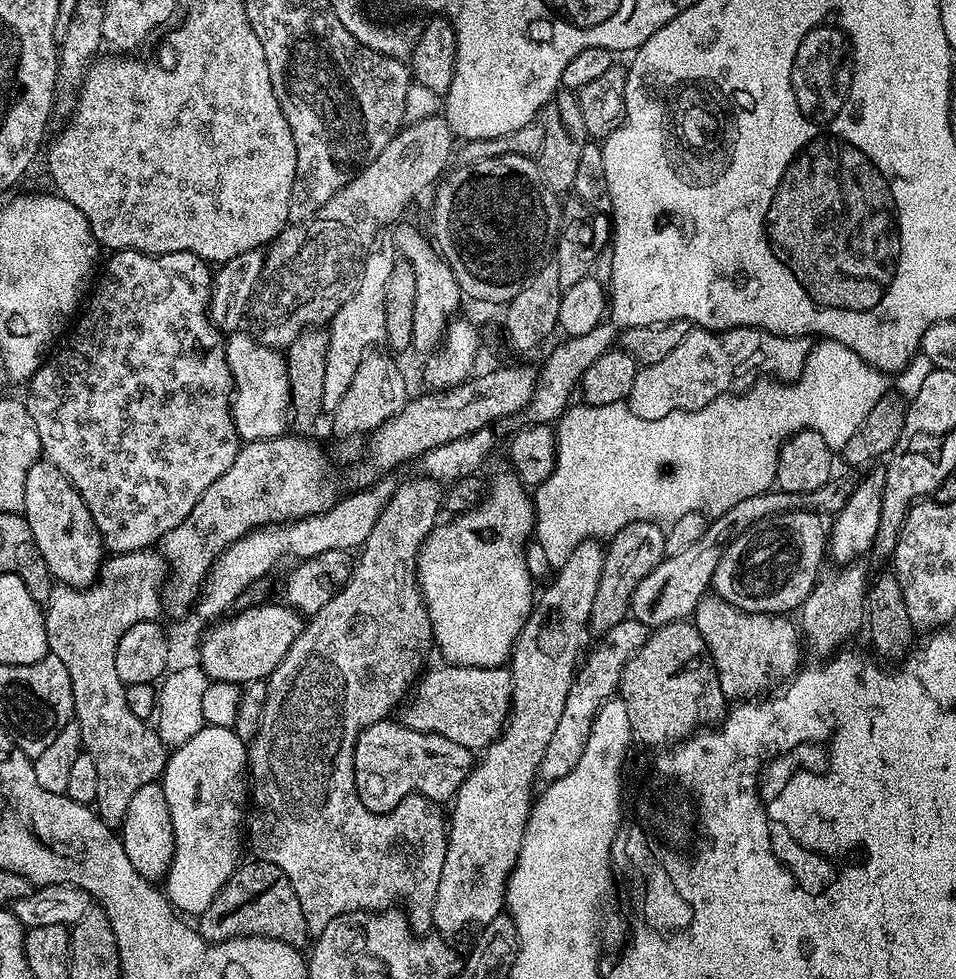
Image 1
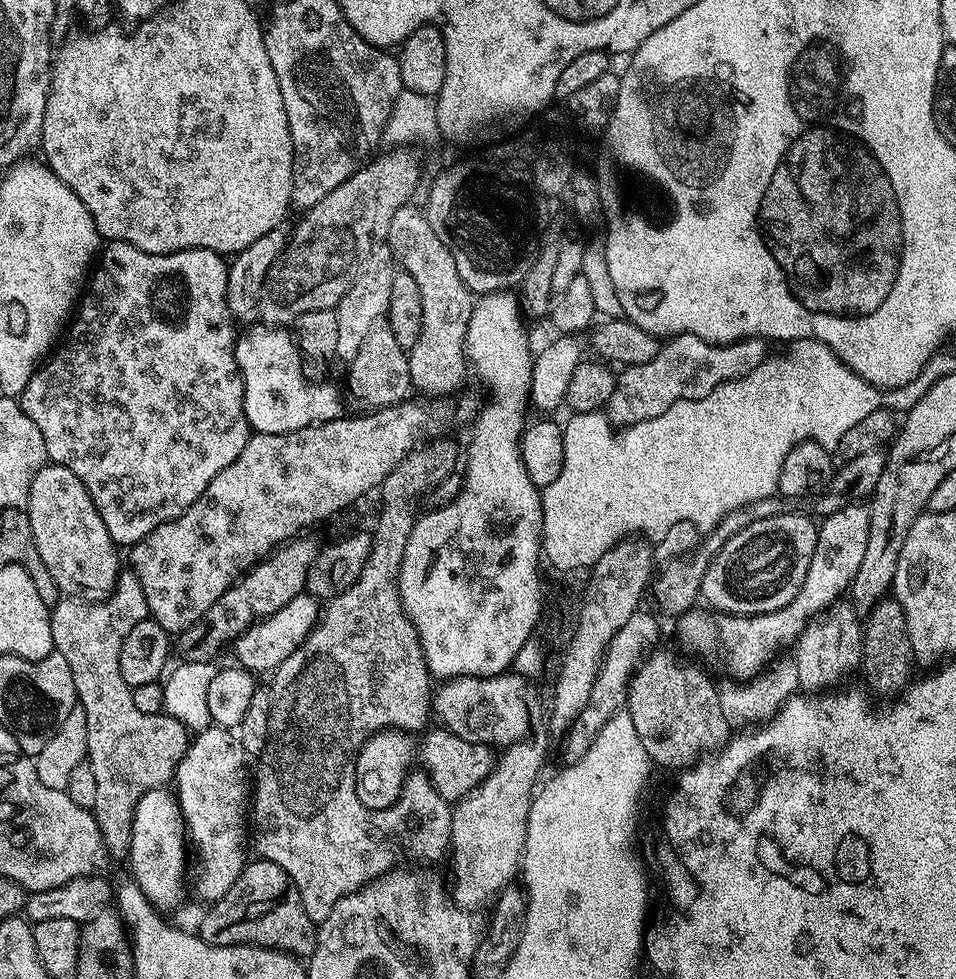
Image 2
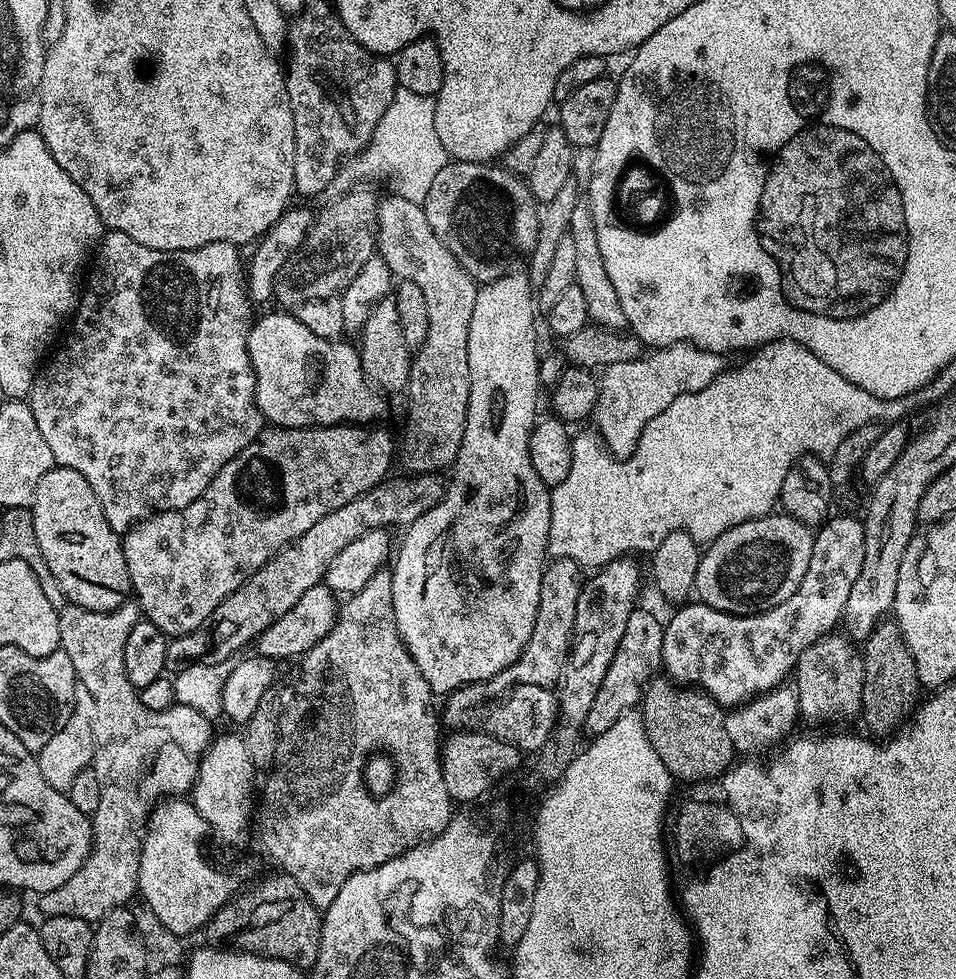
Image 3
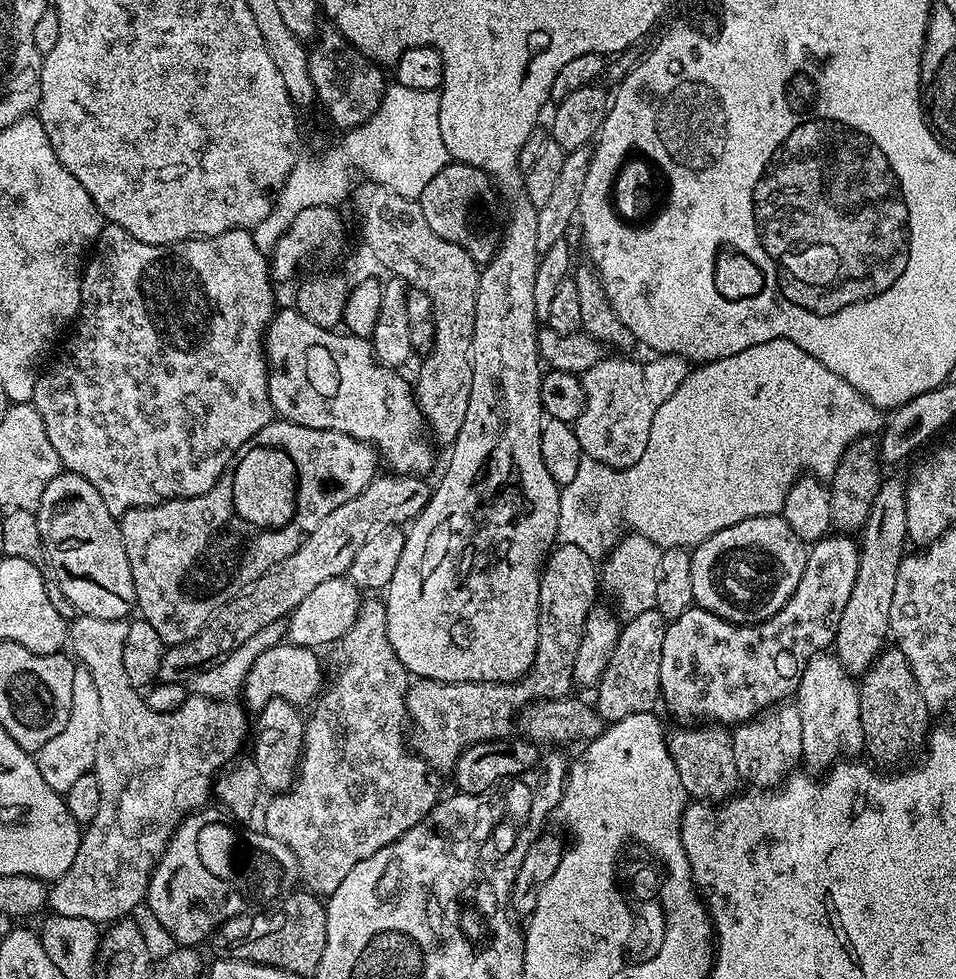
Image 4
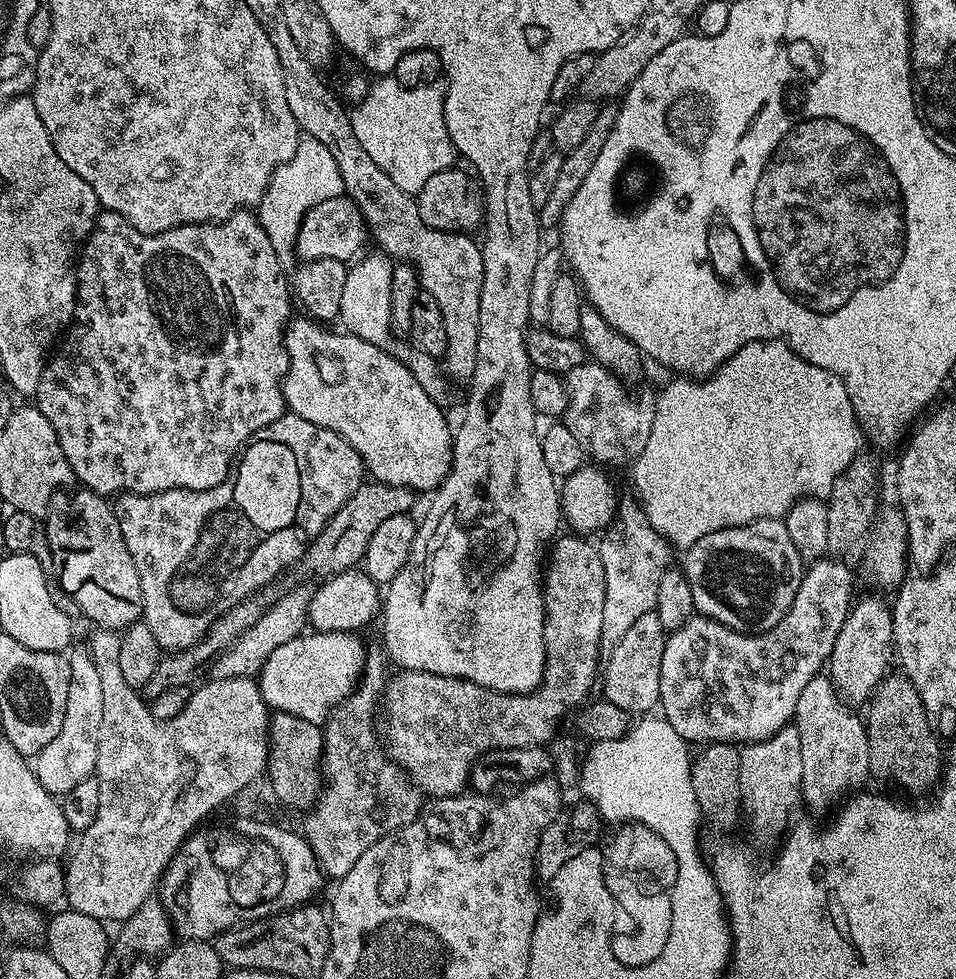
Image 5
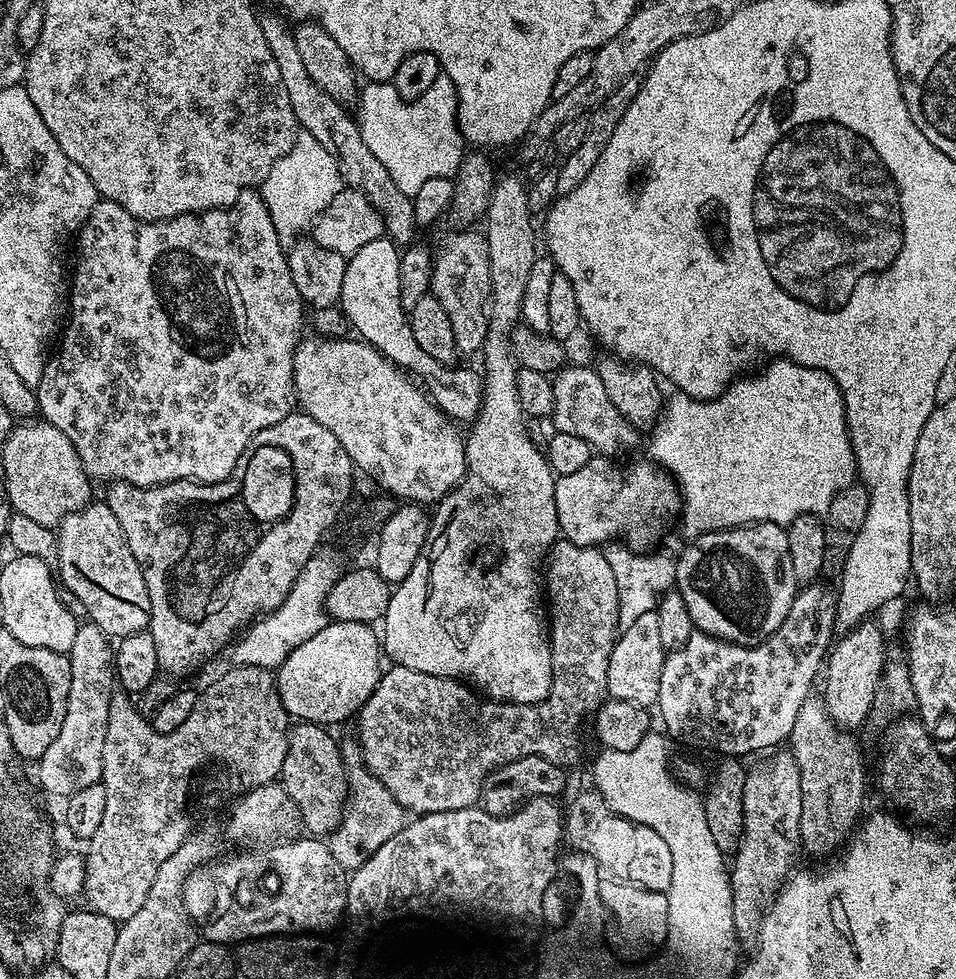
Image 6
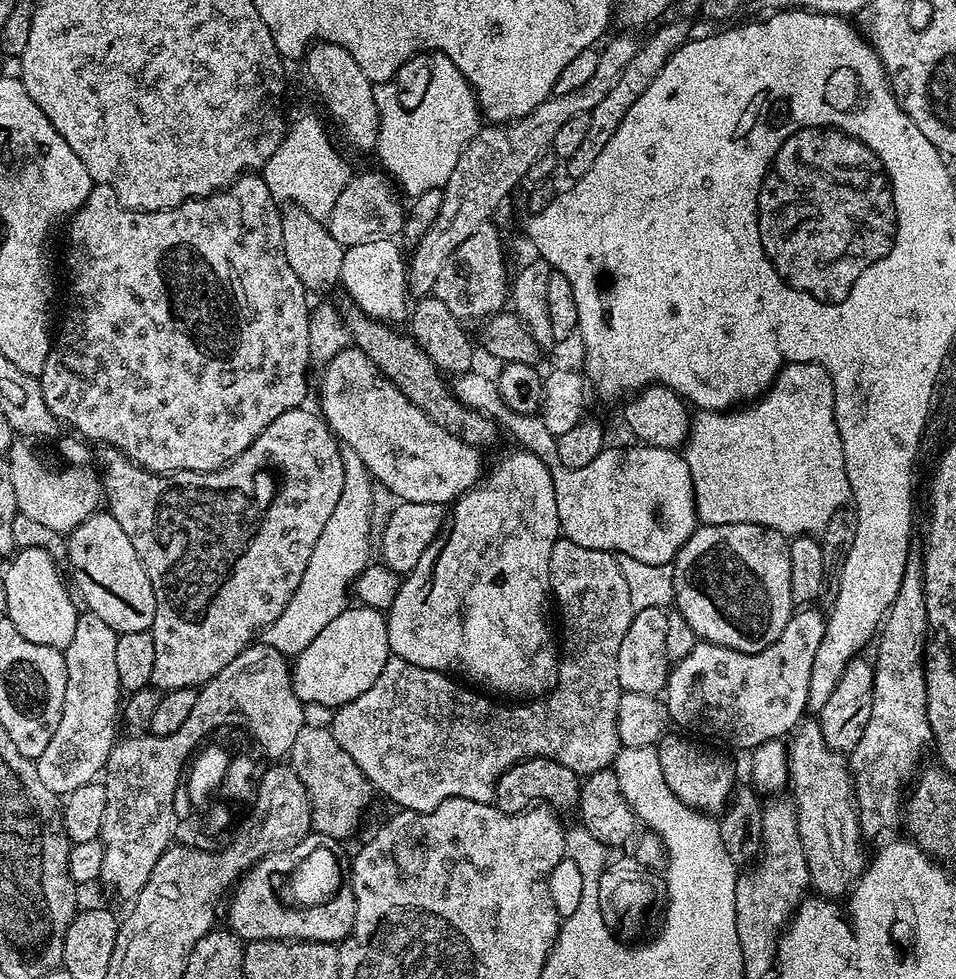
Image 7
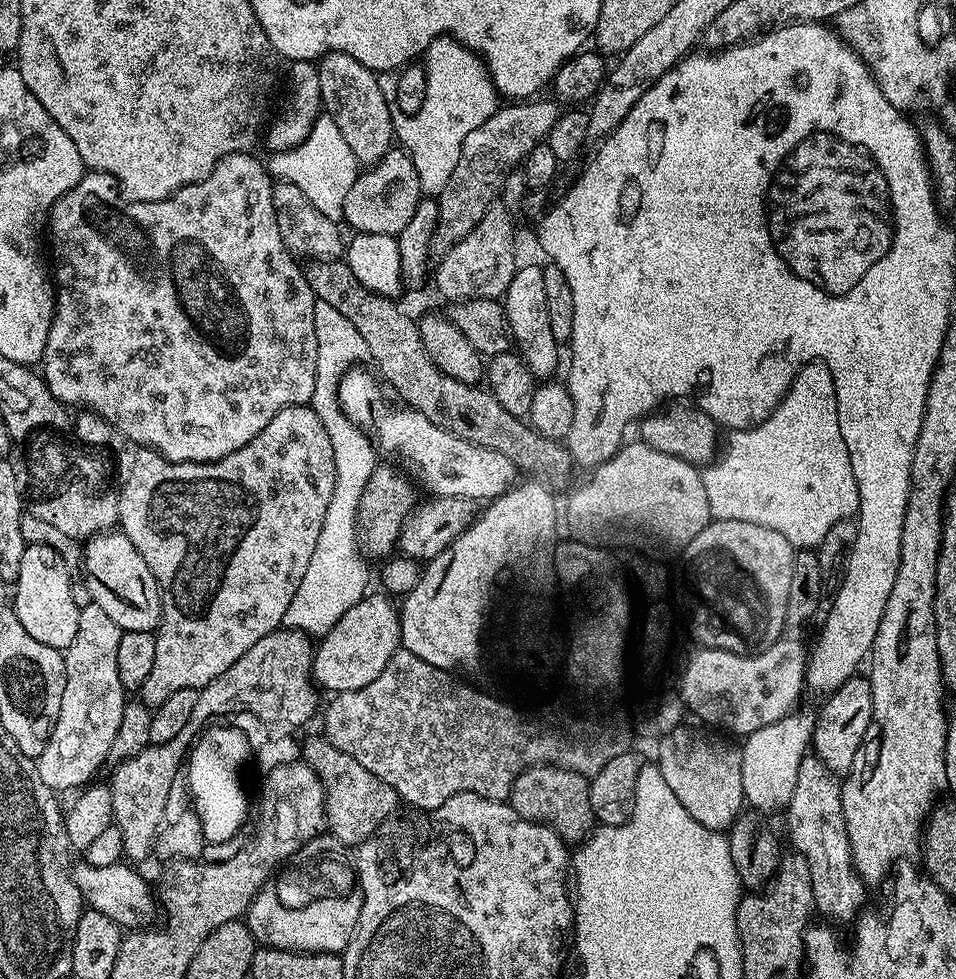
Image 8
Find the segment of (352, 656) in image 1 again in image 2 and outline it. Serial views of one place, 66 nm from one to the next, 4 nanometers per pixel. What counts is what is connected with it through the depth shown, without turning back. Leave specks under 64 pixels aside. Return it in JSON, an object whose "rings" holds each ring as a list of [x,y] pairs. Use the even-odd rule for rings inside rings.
{"rings":[[[432,438],[427,442],[421,443],[419,446],[412,449],[412,451],[406,454],[406,458],[402,458],[402,462],[398,466],[394,466],[394,470],[390,470],[390,474],[386,474],[384,483],[380,485],[378,489],[378,496],[384,499],[384,505],[380,508],[380,513],[376,516],[376,532],[371,533],[372,538],[372,549],[370,550],[370,558],[366,558],[366,566],[362,570],[362,574],[354,582],[354,586],[350,586],[344,592],[340,592],[336,596],[333,596],[331,600],[327,601],[326,607],[323,609],[322,615],[319,620],[316,621],[316,629],[312,631],[306,638],[306,642],[302,642],[302,646],[298,646],[298,650],[294,650],[294,654],[290,654],[290,658],[286,658],[286,662],[282,662],[276,668],[275,672],[271,673],[270,680],[270,691],[272,697],[270,698],[270,710],[268,711],[268,739],[264,742],[264,749],[261,750],[258,759],[254,764],[254,791],[250,796],[250,840],[256,843],[256,848],[261,857],[270,862],[274,862],[278,866],[282,866],[282,870],[286,870],[286,874],[290,879],[292,879],[292,885],[298,890],[298,894],[302,898],[302,906],[306,906],[306,914],[310,914],[310,918],[318,926],[327,916],[330,915],[330,910],[334,910],[334,902],[338,902],[342,898],[346,898],[346,894],[351,892],[357,892],[359,888],[364,887],[366,884],[371,884],[373,880],[377,880],[378,877],[386,875],[388,872],[399,869],[401,866],[408,866],[411,860],[436,860],[440,855],[447,853],[450,848],[450,841],[452,839],[452,810],[453,805],[442,798],[442,794],[438,794],[438,790],[434,790],[434,786],[430,782],[428,773],[423,770],[413,770],[409,772],[408,777],[404,779],[404,785],[400,791],[399,798],[394,801],[386,810],[370,810],[366,806],[362,806],[362,802],[358,798],[356,793],[356,755],[360,752],[360,747],[370,739],[374,734],[379,732],[384,732],[388,728],[395,728],[401,732],[411,732],[413,734],[419,733],[421,730],[427,729],[429,727],[428,720],[430,721],[430,711],[432,708],[432,698],[434,695],[434,680],[430,675],[428,667],[426,666],[426,658],[422,654],[422,646],[420,645],[420,639],[416,633],[416,627],[410,622],[410,618],[406,613],[404,613],[404,607],[400,601],[400,571],[402,570],[402,554],[406,554],[406,542],[410,542],[410,534],[414,530],[416,521],[418,519],[418,511],[416,512],[416,500],[420,500],[424,495],[435,493],[438,482],[442,482],[442,478],[453,475],[458,468],[458,460],[456,464],[456,444],[449,438]]]}

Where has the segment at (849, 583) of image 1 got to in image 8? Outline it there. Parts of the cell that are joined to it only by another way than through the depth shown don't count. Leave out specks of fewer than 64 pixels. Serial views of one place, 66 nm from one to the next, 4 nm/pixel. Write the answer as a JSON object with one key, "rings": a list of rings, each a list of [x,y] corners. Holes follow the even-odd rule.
{"rings":[[[815,754],[805,756],[798,768],[794,796],[786,807],[788,836],[794,852],[801,856],[810,870],[812,903],[815,911],[828,920],[851,925],[861,915],[866,886],[852,865],[850,842],[846,838],[846,822],[840,801],[841,781]]]}

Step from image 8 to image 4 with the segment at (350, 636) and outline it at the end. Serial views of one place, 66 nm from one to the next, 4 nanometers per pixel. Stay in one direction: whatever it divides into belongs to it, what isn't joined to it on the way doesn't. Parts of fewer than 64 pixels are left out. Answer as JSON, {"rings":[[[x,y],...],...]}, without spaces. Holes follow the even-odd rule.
{"rings":[[[287,642],[275,644],[263,651],[254,660],[254,665],[244,679],[242,698],[245,705],[256,712],[272,699],[290,701],[294,706],[311,705],[326,683],[326,672],[324,676],[323,670],[320,669],[320,660],[316,656],[319,655],[313,649],[299,648],[297,644]]]}

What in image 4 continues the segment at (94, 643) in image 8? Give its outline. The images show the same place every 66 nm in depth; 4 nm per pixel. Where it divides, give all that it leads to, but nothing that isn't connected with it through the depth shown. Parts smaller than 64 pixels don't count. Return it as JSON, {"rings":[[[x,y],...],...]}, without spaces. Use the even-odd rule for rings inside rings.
{"rings":[[[77,666],[74,670],[74,687],[70,697],[70,718],[66,718],[62,734],[54,734],[54,738],[50,738],[50,742],[46,742],[46,746],[42,746],[34,756],[38,770],[46,786],[50,786],[50,790],[67,794],[70,786],[74,786],[74,782],[78,782],[82,774],[93,771],[101,730],[102,709],[94,678],[90,678],[90,670]]]}

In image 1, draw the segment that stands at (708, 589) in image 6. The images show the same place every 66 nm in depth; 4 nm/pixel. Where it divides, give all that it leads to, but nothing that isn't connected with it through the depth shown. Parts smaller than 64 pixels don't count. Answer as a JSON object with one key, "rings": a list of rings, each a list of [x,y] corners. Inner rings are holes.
{"rings":[[[784,512],[753,524],[724,549],[718,570],[714,570],[711,591],[742,611],[788,614],[791,608],[792,611],[799,609],[812,593],[812,587],[821,575],[823,560],[826,560],[825,521],[815,512]]]}

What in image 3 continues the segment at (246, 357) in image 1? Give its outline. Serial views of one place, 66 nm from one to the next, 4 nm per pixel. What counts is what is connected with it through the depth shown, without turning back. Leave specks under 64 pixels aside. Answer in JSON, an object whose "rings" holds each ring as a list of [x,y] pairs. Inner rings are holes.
{"rings":[[[276,310],[257,319],[248,331],[248,353],[254,370],[256,405],[269,425],[278,428],[329,428],[332,424],[371,425],[388,404],[385,397],[366,379],[355,347],[343,344],[343,339],[327,340],[306,330],[291,311]]]}

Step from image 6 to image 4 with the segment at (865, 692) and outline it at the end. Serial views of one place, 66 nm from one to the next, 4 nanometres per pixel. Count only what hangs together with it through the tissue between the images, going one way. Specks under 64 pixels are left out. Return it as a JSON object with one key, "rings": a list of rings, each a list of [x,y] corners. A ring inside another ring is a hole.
{"rings":[[[881,479],[874,506],[870,506],[868,523],[858,540],[858,578],[854,578],[854,590],[850,590],[846,610],[842,610],[842,622],[838,622],[834,645],[834,654],[839,657],[844,669],[853,674],[868,671],[868,667],[876,661],[876,655],[884,651],[890,636],[890,598],[894,598],[894,582],[898,582],[898,566],[906,555],[904,544],[908,540],[905,487],[903,479]]]}

